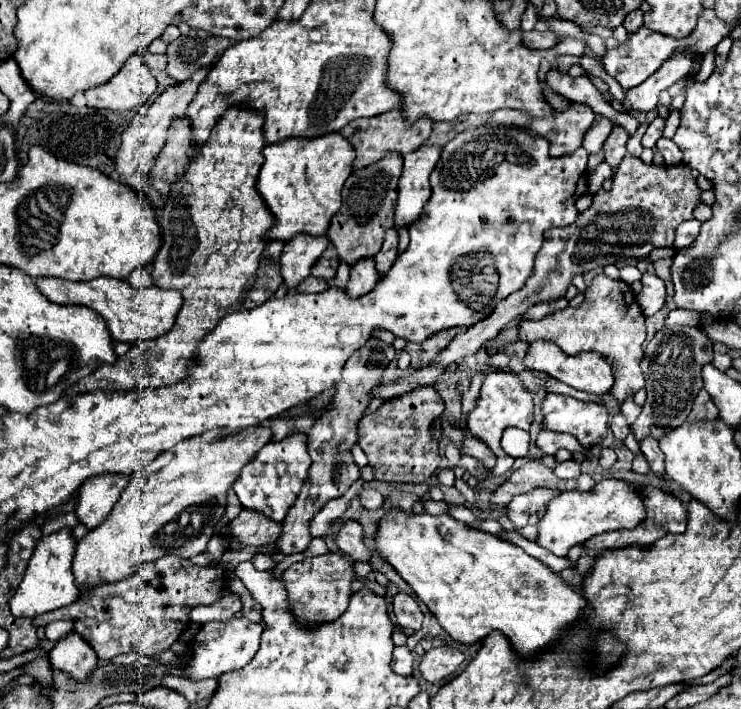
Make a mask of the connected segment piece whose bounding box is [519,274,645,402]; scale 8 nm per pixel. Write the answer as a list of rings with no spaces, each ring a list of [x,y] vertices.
[[[605,274],[595,276],[591,286],[585,290],[585,300],[581,306],[567,306],[565,310],[551,312],[541,320],[523,318],[519,322],[519,338],[523,342],[535,342],[539,338],[551,340],[565,354],[579,354],[581,350],[595,350],[605,354],[611,360],[615,372],[615,384],[609,394],[619,402],[623,402],[629,392],[637,392],[645,386],[645,378],[639,366],[645,342],[645,316],[635,302],[631,286],[623,280],[611,280]]]

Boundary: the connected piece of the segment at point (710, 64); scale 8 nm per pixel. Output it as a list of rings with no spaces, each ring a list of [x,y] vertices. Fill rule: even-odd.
[[[709,52],[703,56],[701,70],[695,74],[695,80],[707,80],[707,76],[713,72],[713,68],[715,68],[715,52]]]

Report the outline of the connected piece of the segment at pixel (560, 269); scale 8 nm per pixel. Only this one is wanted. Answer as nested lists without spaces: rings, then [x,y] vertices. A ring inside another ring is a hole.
[[[625,156],[613,176],[613,188],[609,192],[599,190],[593,196],[591,208],[581,212],[571,226],[553,228],[545,232],[545,244],[537,254],[533,276],[529,276],[529,280],[521,290],[501,300],[491,316],[459,332],[451,340],[451,344],[435,356],[431,364],[407,376],[401,376],[389,384],[381,384],[373,388],[371,398],[393,400],[397,396],[413,392],[415,388],[437,384],[441,372],[449,364],[475,354],[487,340],[493,340],[509,322],[519,320],[529,306],[549,298],[557,300],[565,296],[567,286],[571,284],[573,276],[579,272],[585,274],[597,266],[607,266],[615,262],[615,258],[619,256],[645,258],[645,254],[649,254],[655,248],[673,248],[675,230],[681,222],[693,218],[693,208],[699,204],[699,194],[701,190],[697,188],[689,166],[685,164],[653,166],[653,164],[643,164],[639,158]]]

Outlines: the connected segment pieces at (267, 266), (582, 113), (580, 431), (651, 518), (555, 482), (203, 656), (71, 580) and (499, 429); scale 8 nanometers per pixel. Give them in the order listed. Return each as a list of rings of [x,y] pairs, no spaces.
[[[269,242],[265,246],[265,252],[261,254],[261,262],[257,268],[255,286],[251,288],[251,292],[247,292],[245,302],[243,302],[247,310],[269,300],[275,294],[275,290],[283,284],[281,274],[279,274],[279,256],[281,256],[283,246],[285,246],[283,242]]]
[[[571,102],[571,106],[567,110],[555,110],[553,116],[543,118],[543,120],[533,120],[533,116],[525,116],[525,112],[497,110],[497,112],[493,112],[489,116],[487,124],[493,124],[493,126],[515,126],[515,128],[527,130],[531,136],[543,136],[551,144],[551,154],[555,158],[561,158],[561,156],[567,156],[567,154],[571,154],[573,150],[577,150],[581,146],[583,136],[589,130],[589,126],[593,124],[593,120],[595,120],[595,114],[593,114],[593,110],[587,104]]]
[[[547,394],[541,408],[543,430],[567,432],[575,436],[583,448],[593,448],[607,436],[609,412],[601,404],[579,402],[561,394]]]
[[[640,486],[639,491],[644,498],[646,508],[646,518],[641,522],[641,528],[633,528],[633,532],[607,532],[601,536],[593,536],[591,540],[585,542],[585,558],[581,554],[581,558],[577,560],[577,572],[581,576],[587,576],[595,564],[595,558],[605,552],[605,550],[619,550],[619,548],[627,548],[627,546],[649,546],[653,542],[657,542],[659,538],[663,538],[665,534],[681,534],[687,528],[687,508],[681,504],[681,500],[673,498],[671,494],[665,494],[662,489],[653,486]]]
[[[529,460],[525,466],[521,466],[519,470],[515,470],[509,480],[505,484],[501,484],[489,498],[491,506],[499,506],[505,508],[513,496],[517,494],[525,494],[529,490],[535,488],[553,488],[559,492],[565,490],[581,490],[581,492],[589,492],[593,488],[593,478],[587,474],[581,474],[577,480],[559,480],[553,470],[549,470],[547,466],[543,466],[541,460]]]
[[[245,616],[229,618],[225,622],[205,622],[195,636],[193,642],[193,658],[189,666],[185,668],[187,676],[191,680],[203,680],[203,678],[219,678],[225,672],[239,670],[251,662],[255,652],[259,650],[259,638],[261,638],[263,626],[247,620]]]
[[[63,528],[51,536],[45,536],[39,540],[33,558],[29,560],[27,572],[23,582],[19,584],[15,596],[9,600],[9,608],[13,616],[17,618],[35,618],[45,612],[53,612],[57,608],[69,606],[77,600],[79,588],[75,586],[75,576],[71,570],[73,554],[75,554],[77,542],[71,538],[71,530]]]
[[[493,370],[487,372],[483,386],[481,386],[481,398],[477,408],[467,416],[467,430],[471,436],[483,440],[491,452],[497,456],[497,464],[493,470],[487,470],[489,474],[505,474],[507,470],[511,470],[515,458],[511,458],[503,448],[501,448],[501,436],[505,432],[505,428],[521,428],[521,430],[529,430],[533,422],[533,400],[531,394],[525,390],[521,378],[517,374],[505,372],[505,370]]]

